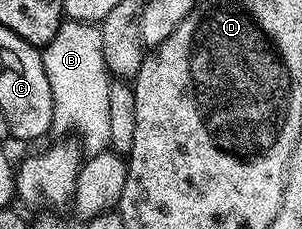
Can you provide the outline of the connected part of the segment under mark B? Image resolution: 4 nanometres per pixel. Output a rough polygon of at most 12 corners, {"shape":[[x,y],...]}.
{"shape":[[65,21],[42,48],[51,131],[111,146],[100,28]]}

